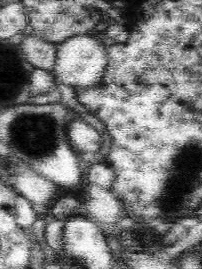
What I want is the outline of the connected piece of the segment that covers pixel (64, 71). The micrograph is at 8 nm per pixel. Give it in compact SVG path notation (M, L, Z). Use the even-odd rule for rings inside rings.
M91 33L66 38L56 45L56 81L77 89L99 84L108 62L107 47Z

